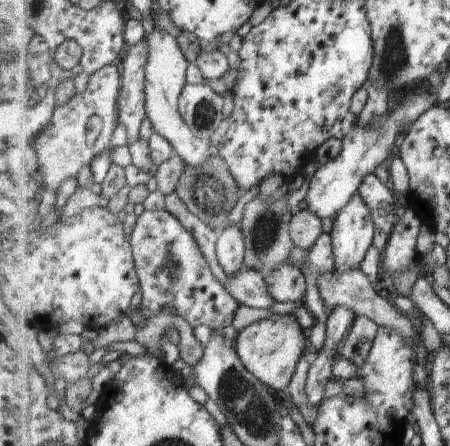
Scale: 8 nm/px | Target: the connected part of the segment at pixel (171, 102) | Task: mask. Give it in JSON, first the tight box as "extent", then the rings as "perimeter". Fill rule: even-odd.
{"extent":[146,27,217,166],"perimeter":[[[158,27],[147,38],[149,45],[149,60],[146,66],[147,112],[155,132],[164,136],[175,148],[175,153],[182,157],[185,165],[201,166],[212,158],[217,148],[211,146],[210,139],[199,138],[187,120],[181,114],[181,97],[188,85],[187,73],[191,66],[190,60],[184,55],[183,48],[170,32]]]}

